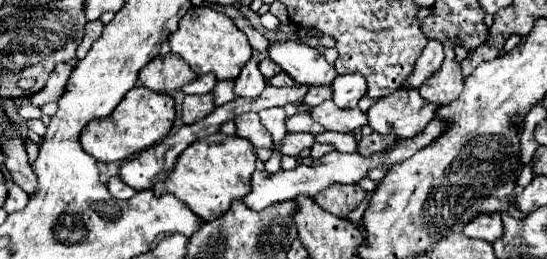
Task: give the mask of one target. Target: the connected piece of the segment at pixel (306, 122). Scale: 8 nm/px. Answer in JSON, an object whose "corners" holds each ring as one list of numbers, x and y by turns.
{"corners":[[295,114,285,118,285,128,289,132,311,132,311,134,321,134,325,130,321,124,313,122,309,114]]}

